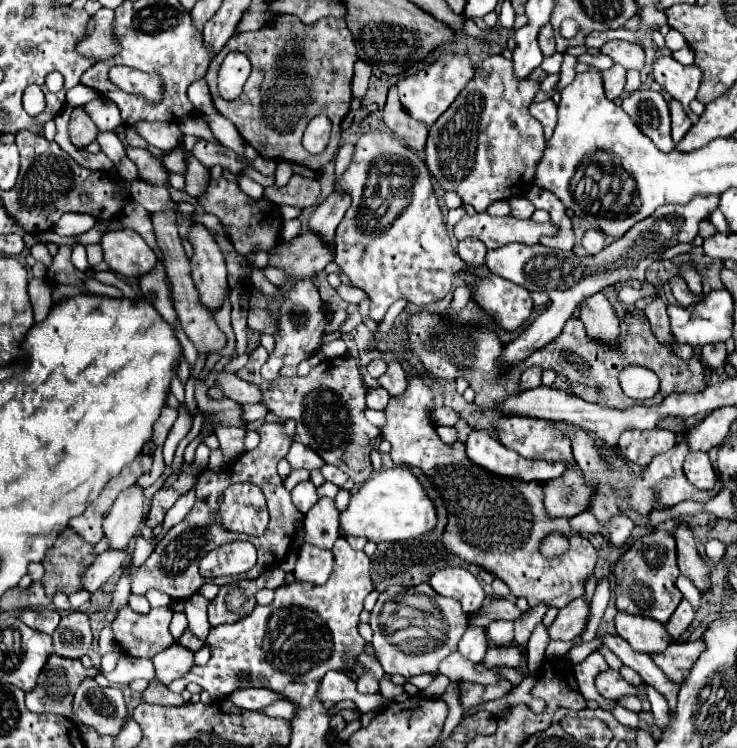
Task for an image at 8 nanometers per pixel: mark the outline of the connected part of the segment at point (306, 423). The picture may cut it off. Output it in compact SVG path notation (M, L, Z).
M259 346L249 357L247 365L237 371L241 379L257 383L263 389L263 403L281 419L295 419L297 431L295 441L311 447L317 451L325 463L347 467L343 461L345 445L359 443L369 445L379 437L379 429L365 419L365 387L361 385L361 375L357 367L357 359L353 357L337 357L321 361L319 365L311 367L309 375L299 377L279 377L275 381L264 381L260 370L268 359L269 353Z

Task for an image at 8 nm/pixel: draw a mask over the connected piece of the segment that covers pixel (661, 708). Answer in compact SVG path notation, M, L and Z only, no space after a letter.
M643 683L641 685L643 689L645 689L645 695L647 695L647 699L649 699L649 703L651 703L651 711L653 711L653 715L655 715L655 723L657 723L657 727L661 729L663 725L665 725L665 721L667 721L667 709L669 709L669 705L667 705L667 699L655 689L655 687L651 687L651 685L647 685L647 683Z

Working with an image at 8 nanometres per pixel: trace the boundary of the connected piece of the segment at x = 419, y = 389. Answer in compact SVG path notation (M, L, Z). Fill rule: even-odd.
M407 375L407 379L407 391L399 397L391 397L385 409L387 423L381 429L381 437L391 443L389 455L395 465L421 469L441 495L447 507L447 525L441 537L445 549L499 577L515 597L525 597L529 607L547 603L561 609L581 597L583 585L597 561L597 551L589 539L577 535L569 527L569 519L549 519L543 505L545 493L541 483L489 475L489 471L475 467L465 455L465 443L443 443L435 433L435 427L425 421L425 409L433 407L429 387L415 375ZM551 531L561 531L571 541L569 551L553 563L539 553L539 541Z

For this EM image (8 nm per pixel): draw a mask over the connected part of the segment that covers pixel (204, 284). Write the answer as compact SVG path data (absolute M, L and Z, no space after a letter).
M191 223L187 239L193 245L193 257L191 257L193 283L199 291L201 303L215 313L223 305L227 289L225 259L213 233L205 225Z

